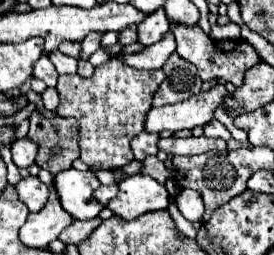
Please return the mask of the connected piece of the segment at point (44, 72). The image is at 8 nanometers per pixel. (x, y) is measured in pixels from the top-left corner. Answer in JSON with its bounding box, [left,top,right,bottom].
[33,56,59,86]

